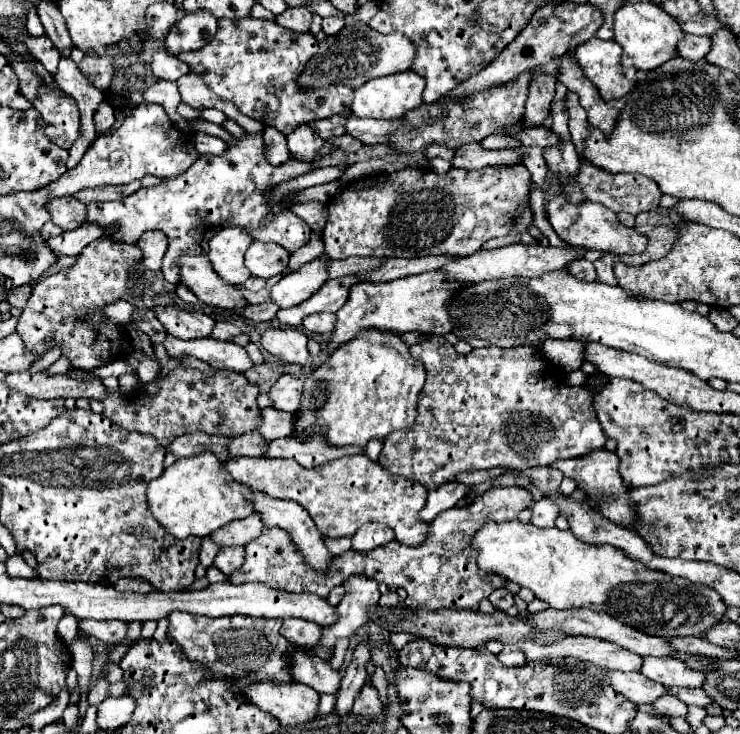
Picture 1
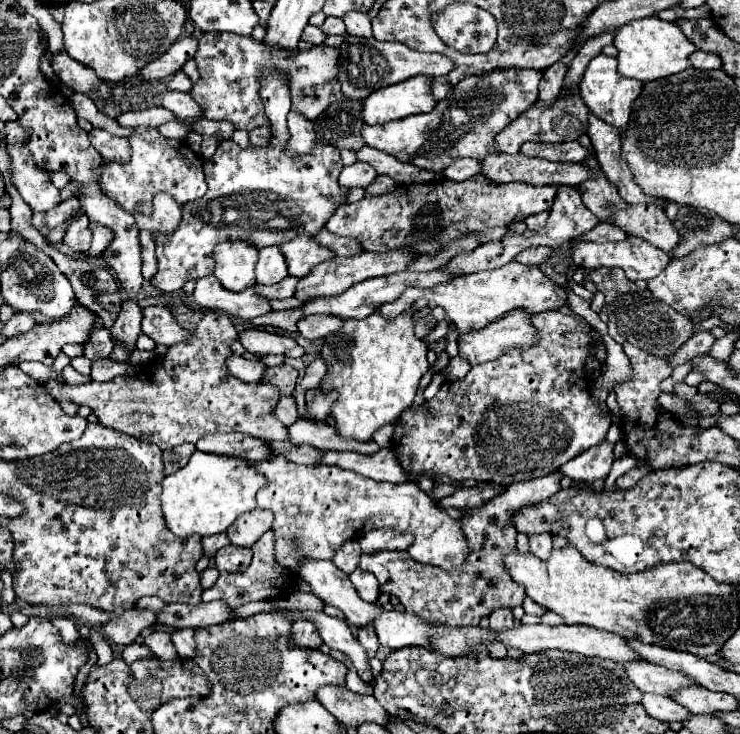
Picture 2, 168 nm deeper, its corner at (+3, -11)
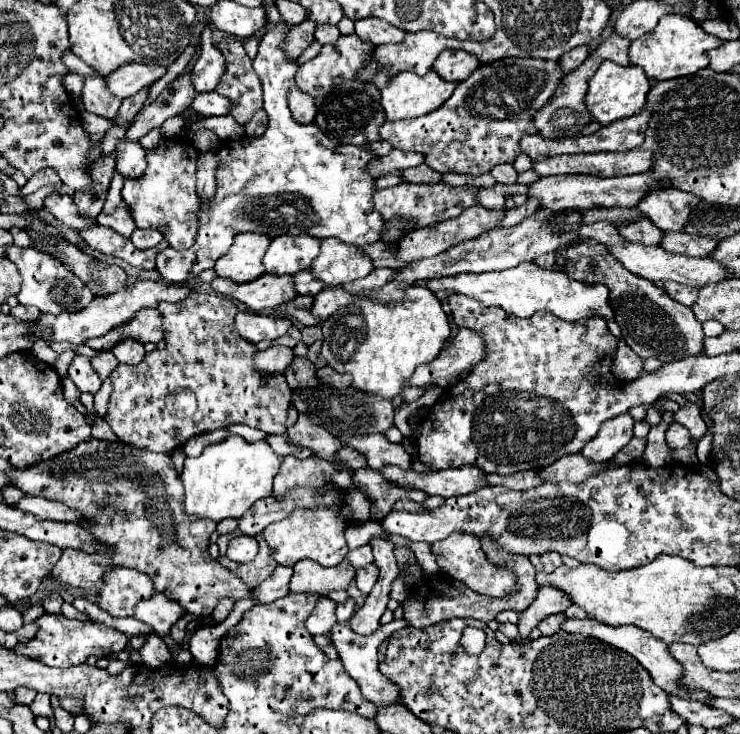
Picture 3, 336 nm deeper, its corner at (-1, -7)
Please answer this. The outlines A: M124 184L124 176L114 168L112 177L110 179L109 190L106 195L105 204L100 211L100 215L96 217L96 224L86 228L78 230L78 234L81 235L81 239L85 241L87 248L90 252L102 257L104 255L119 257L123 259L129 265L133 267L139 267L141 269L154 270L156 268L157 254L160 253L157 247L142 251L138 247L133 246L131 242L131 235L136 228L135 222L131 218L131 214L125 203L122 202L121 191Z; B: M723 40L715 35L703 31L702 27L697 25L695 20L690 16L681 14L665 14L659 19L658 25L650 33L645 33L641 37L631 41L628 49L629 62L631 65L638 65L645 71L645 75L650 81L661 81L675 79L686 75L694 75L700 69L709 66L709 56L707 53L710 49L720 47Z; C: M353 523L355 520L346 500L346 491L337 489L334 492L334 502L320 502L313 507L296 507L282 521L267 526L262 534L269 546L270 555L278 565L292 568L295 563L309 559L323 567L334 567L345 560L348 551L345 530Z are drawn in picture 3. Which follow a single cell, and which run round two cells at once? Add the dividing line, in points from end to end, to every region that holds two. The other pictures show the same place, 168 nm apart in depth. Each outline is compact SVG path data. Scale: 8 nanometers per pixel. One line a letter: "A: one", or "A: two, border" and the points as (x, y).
A: two, border (96, 224), (108, 226), (117, 233), (129, 238)
B: one
C: one

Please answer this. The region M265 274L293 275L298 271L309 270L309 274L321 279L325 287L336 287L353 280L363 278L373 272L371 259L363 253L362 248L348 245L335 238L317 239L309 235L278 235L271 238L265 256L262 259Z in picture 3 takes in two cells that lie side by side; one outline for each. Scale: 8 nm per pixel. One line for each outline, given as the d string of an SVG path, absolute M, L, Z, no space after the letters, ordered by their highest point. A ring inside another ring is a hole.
M278 235L271 242L262 263L265 274L293 275L308 270L320 250L320 240L309 235Z
M326 238L320 239L320 250L308 270L325 287L336 287L369 275L374 267L362 248Z

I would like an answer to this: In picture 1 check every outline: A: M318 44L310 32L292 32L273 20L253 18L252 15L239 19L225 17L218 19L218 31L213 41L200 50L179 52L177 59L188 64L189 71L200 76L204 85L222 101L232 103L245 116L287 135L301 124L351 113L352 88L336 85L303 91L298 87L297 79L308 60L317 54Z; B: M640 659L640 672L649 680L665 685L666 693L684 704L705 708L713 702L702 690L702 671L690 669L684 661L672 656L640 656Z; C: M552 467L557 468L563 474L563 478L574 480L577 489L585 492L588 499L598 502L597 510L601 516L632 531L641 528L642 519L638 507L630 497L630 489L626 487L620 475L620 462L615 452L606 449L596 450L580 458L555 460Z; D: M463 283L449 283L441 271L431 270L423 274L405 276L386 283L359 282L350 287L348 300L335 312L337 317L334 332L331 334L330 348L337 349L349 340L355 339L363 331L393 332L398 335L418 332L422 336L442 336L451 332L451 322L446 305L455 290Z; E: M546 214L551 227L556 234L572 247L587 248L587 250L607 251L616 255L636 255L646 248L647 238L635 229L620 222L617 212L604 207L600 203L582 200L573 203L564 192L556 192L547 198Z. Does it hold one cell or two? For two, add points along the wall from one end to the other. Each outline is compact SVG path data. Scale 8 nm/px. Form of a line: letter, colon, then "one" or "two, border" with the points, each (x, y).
A: one
B: two, border (665, 687), (683, 686), (701, 687)
C: one
D: one
E: one

